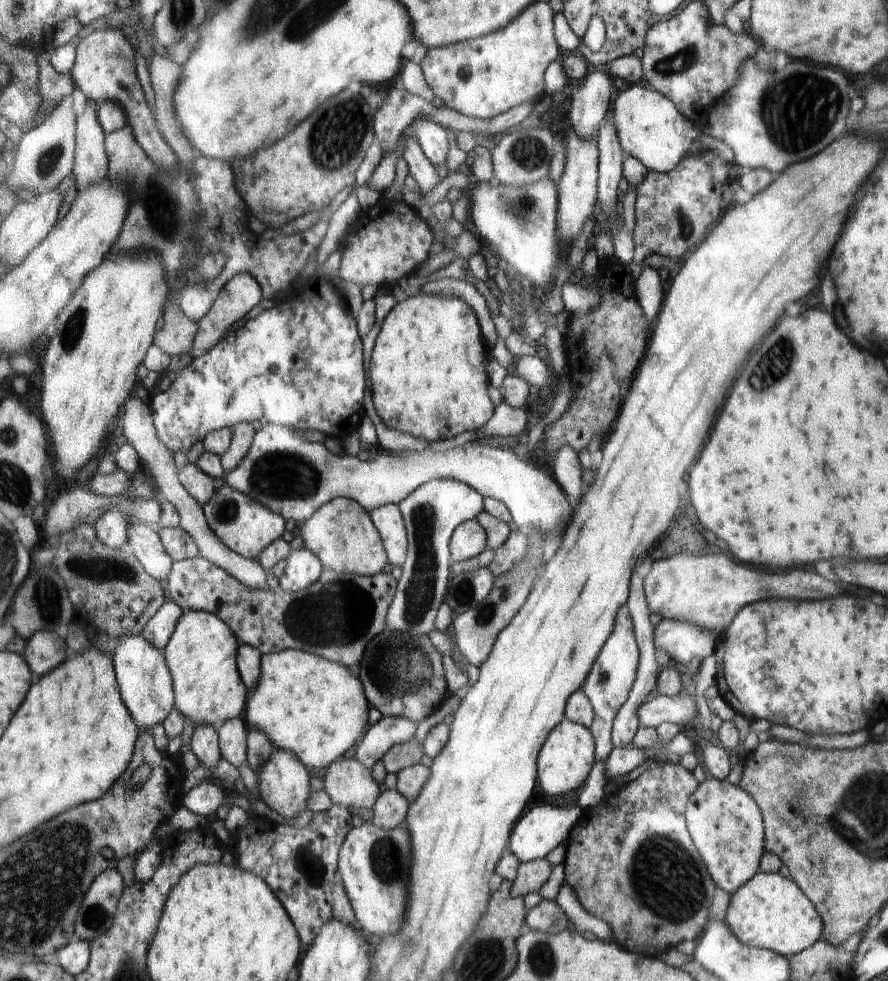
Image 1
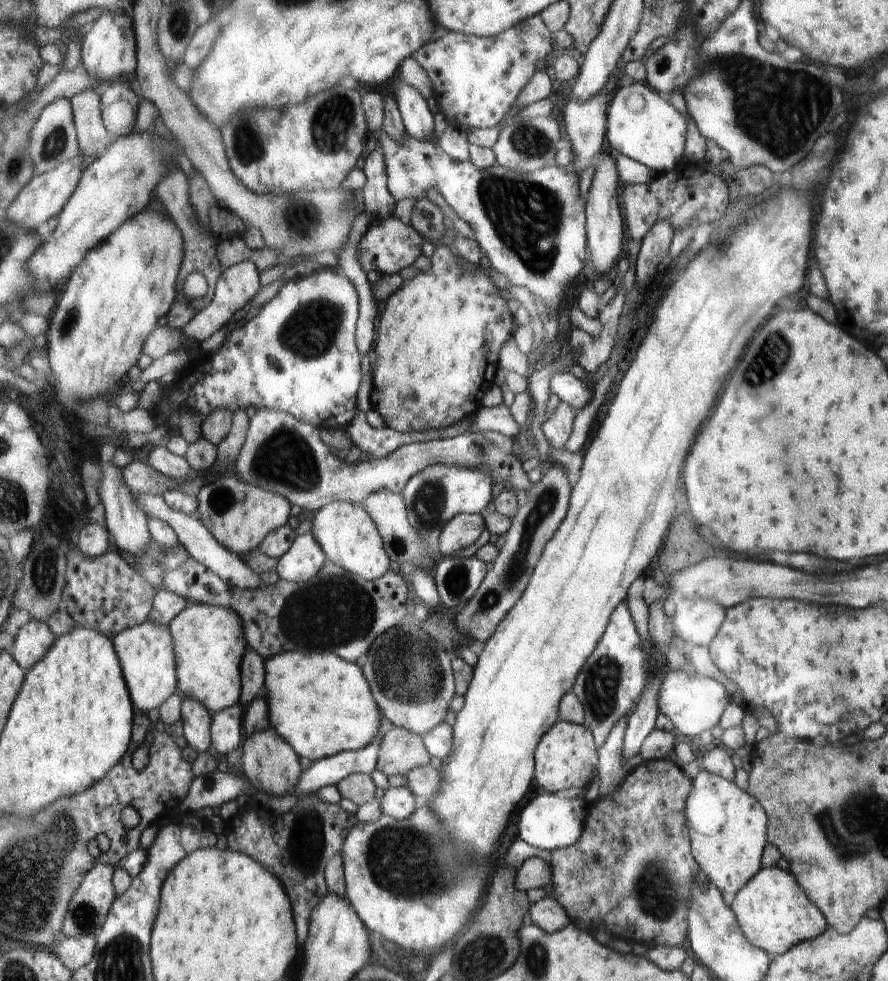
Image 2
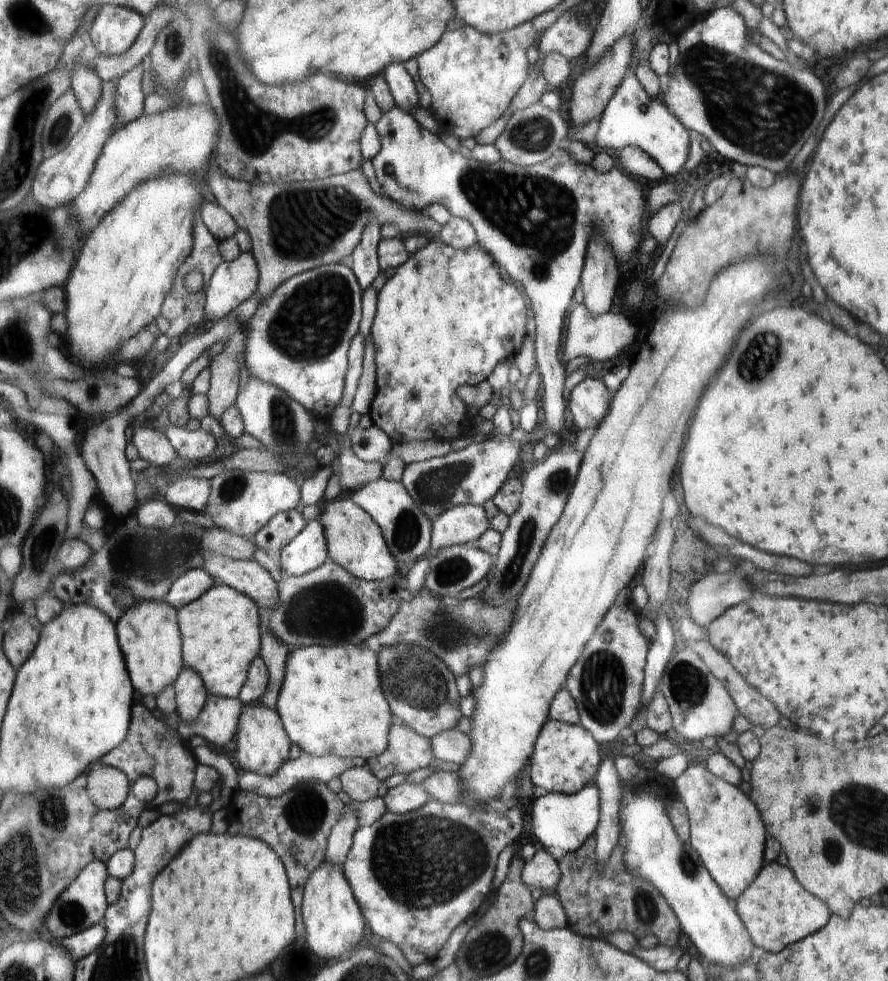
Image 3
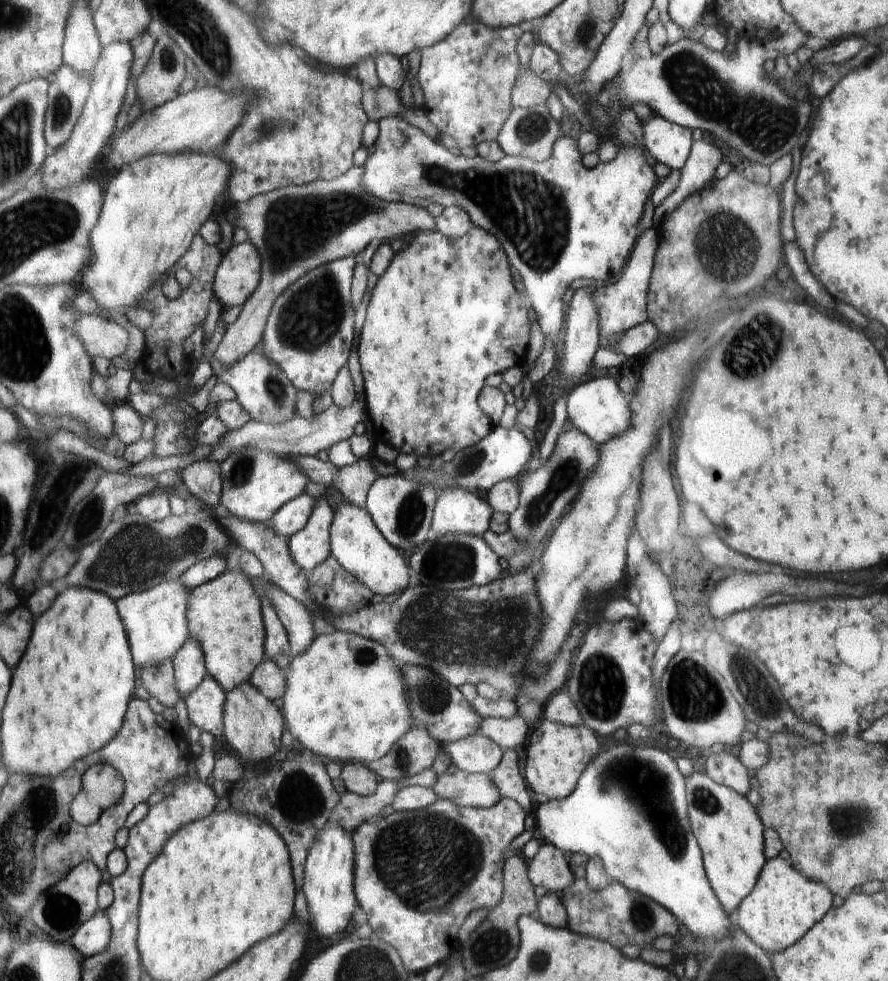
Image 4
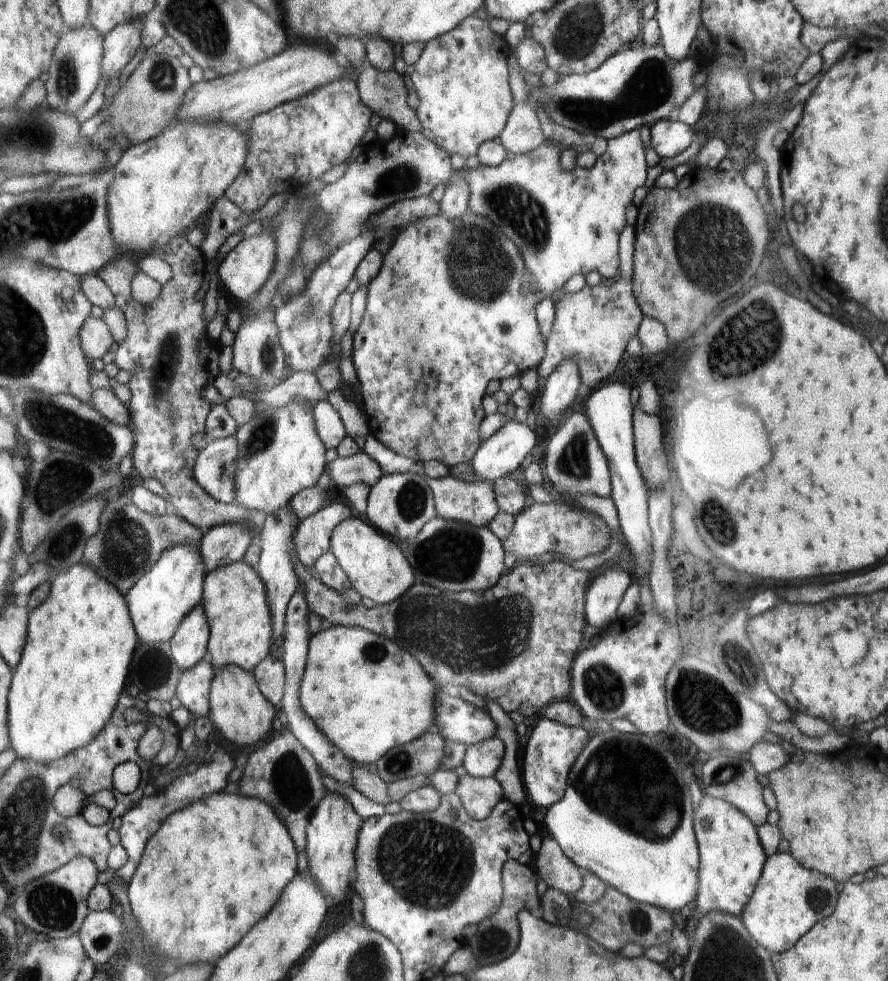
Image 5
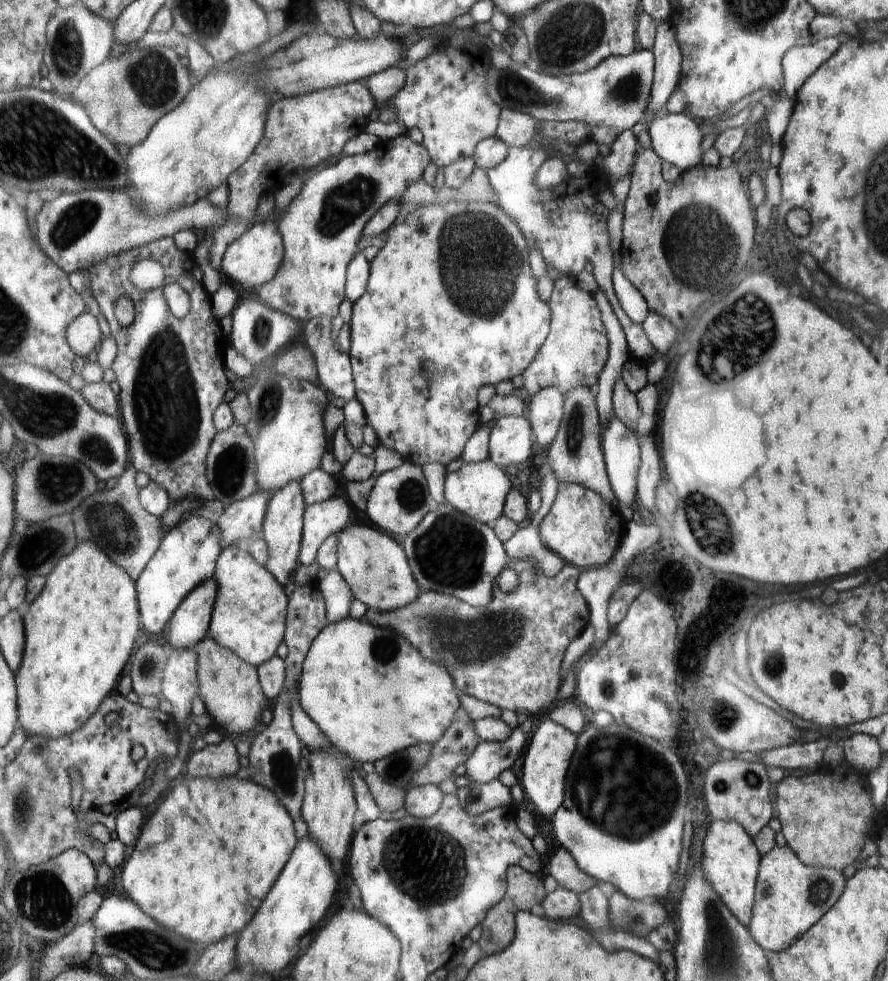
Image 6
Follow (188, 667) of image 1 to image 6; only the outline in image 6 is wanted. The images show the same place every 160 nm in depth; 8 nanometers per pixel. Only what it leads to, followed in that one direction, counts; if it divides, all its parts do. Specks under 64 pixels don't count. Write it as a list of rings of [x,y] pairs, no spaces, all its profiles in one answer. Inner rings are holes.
[[[232,545],[223,548],[218,558],[218,590],[208,634],[248,664],[260,667],[276,655],[276,648],[284,639],[288,598],[273,573],[250,552]]]

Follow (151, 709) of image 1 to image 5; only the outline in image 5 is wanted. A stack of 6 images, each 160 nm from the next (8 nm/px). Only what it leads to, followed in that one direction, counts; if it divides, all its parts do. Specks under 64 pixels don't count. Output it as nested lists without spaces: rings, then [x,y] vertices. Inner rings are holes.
[[[177,545],[162,553],[160,559],[126,594],[138,640],[143,643],[168,643],[187,616],[200,604],[204,595],[206,570],[198,551]]]

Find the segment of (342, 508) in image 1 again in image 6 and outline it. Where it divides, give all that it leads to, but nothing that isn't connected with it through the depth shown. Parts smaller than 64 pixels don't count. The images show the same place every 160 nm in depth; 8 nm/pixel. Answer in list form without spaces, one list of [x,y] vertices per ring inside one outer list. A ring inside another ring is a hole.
[[[349,524],[337,535],[337,569],[357,598],[378,612],[390,612],[413,603],[420,594],[416,586],[409,559],[404,556],[402,546],[388,534],[382,534],[370,526]]]

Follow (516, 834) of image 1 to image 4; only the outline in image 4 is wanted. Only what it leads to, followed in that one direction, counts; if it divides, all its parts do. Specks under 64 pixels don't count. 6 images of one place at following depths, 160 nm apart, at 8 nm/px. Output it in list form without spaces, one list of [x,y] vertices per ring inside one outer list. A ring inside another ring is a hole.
[[[618,742],[606,746],[606,752],[602,752],[594,764],[590,762],[587,765],[586,772],[578,780],[574,796],[544,801],[533,816],[547,843],[552,843],[567,855],[583,854],[586,859],[600,857],[612,880],[669,909],[684,928],[698,934],[698,937],[722,940],[731,935],[735,926],[707,879],[700,848],[690,832],[686,794],[685,777],[666,752],[660,752],[652,746]]]

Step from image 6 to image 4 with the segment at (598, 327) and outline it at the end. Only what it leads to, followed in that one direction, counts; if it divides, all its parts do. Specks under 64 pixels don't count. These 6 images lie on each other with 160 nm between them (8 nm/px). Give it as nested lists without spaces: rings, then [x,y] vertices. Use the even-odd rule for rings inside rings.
[[[654,228],[645,229],[635,245],[633,256],[626,263],[625,271],[616,284],[599,283],[596,286],[594,300],[600,313],[599,348],[611,350],[610,341],[616,333],[628,330],[641,322],[648,320],[647,300],[654,266],[654,257],[659,247],[658,232]]]

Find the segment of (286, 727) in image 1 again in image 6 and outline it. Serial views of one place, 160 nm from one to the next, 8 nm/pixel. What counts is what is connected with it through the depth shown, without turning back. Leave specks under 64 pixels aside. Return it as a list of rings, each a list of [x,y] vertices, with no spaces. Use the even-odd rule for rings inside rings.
[[[346,617],[327,624],[312,641],[299,676],[299,701],[338,751],[358,762],[385,759],[408,746],[433,745],[461,710],[450,674],[420,656],[392,628]]]

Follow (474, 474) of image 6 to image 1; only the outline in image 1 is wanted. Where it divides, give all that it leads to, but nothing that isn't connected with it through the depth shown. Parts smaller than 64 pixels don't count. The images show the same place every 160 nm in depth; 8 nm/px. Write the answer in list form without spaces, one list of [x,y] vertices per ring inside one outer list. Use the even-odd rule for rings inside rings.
[[[468,520],[460,524],[450,540],[449,549],[452,562],[469,560],[486,551],[488,537],[478,520]]]

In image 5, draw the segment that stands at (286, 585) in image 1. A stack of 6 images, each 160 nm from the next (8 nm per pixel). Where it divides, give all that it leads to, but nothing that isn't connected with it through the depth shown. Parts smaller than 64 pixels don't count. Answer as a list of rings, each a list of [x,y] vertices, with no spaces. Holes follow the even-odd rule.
[[[330,504],[298,522],[292,548],[304,566],[312,570],[316,560],[330,550],[334,527],[351,515],[350,509],[350,505]]]

